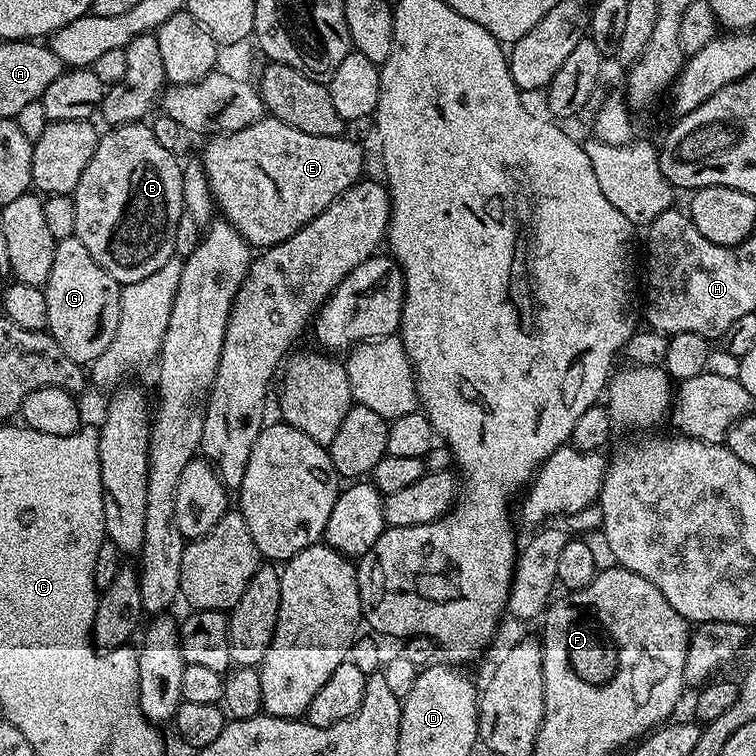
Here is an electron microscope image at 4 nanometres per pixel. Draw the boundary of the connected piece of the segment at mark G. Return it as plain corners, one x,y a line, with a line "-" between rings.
76,235
57,243
54,266
50,266
50,278
43,286
48,319
46,331
76,364
91,365
110,346
118,330
121,287
112,275
98,266

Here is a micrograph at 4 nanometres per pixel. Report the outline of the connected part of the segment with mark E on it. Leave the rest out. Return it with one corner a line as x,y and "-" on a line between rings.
268,114
258,122
237,132
227,132
225,136
214,136
207,141
202,155
204,178
208,191
218,209
219,215
242,234
242,238
253,249
263,250
281,244
290,238
303,224
322,214
342,190
354,186
365,175
364,152
344,136
322,138
318,134
306,134
286,126

